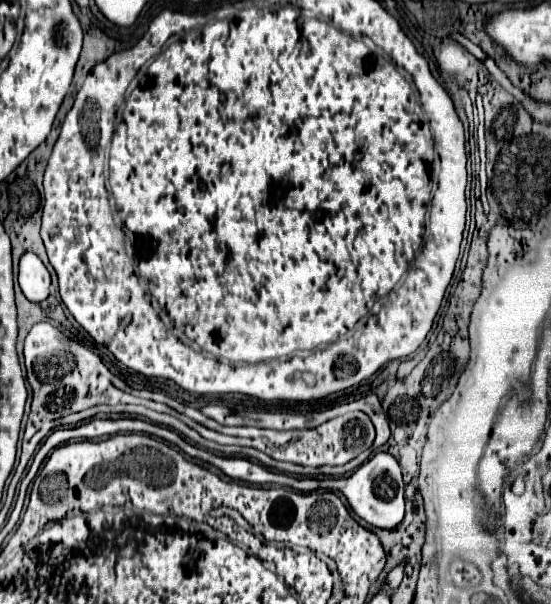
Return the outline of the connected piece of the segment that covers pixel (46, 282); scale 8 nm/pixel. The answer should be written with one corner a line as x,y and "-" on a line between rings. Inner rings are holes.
26,251
20,257
18,263
18,283
22,293
34,301
40,303
48,297
48,289
50,289
50,273
44,267
44,263
40,261
40,257
32,251

